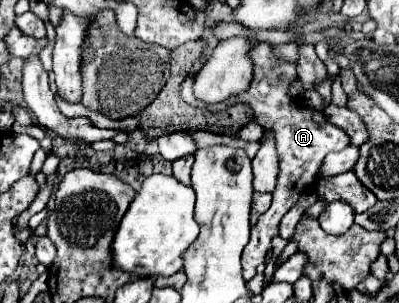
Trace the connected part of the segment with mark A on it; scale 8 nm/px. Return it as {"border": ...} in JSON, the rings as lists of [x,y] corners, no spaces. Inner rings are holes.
{"border":[[[267,42],[255,46],[253,58],[255,58],[255,78],[251,82],[251,90],[239,96],[239,102],[251,106],[253,118],[263,128],[263,132],[273,132],[273,140],[279,156],[279,180],[273,192],[271,208],[259,218],[255,228],[251,228],[251,240],[243,250],[241,266],[243,266],[245,280],[251,280],[255,276],[257,266],[265,262],[269,250],[273,248],[271,244],[273,238],[279,236],[279,222],[283,214],[289,208],[293,208],[303,194],[315,192],[317,176],[321,172],[325,156],[329,152],[339,152],[351,144],[349,134],[333,126],[321,110],[305,106],[301,98],[289,94],[289,86],[297,80],[295,62],[285,62],[281,56],[275,54],[273,46]]]}

